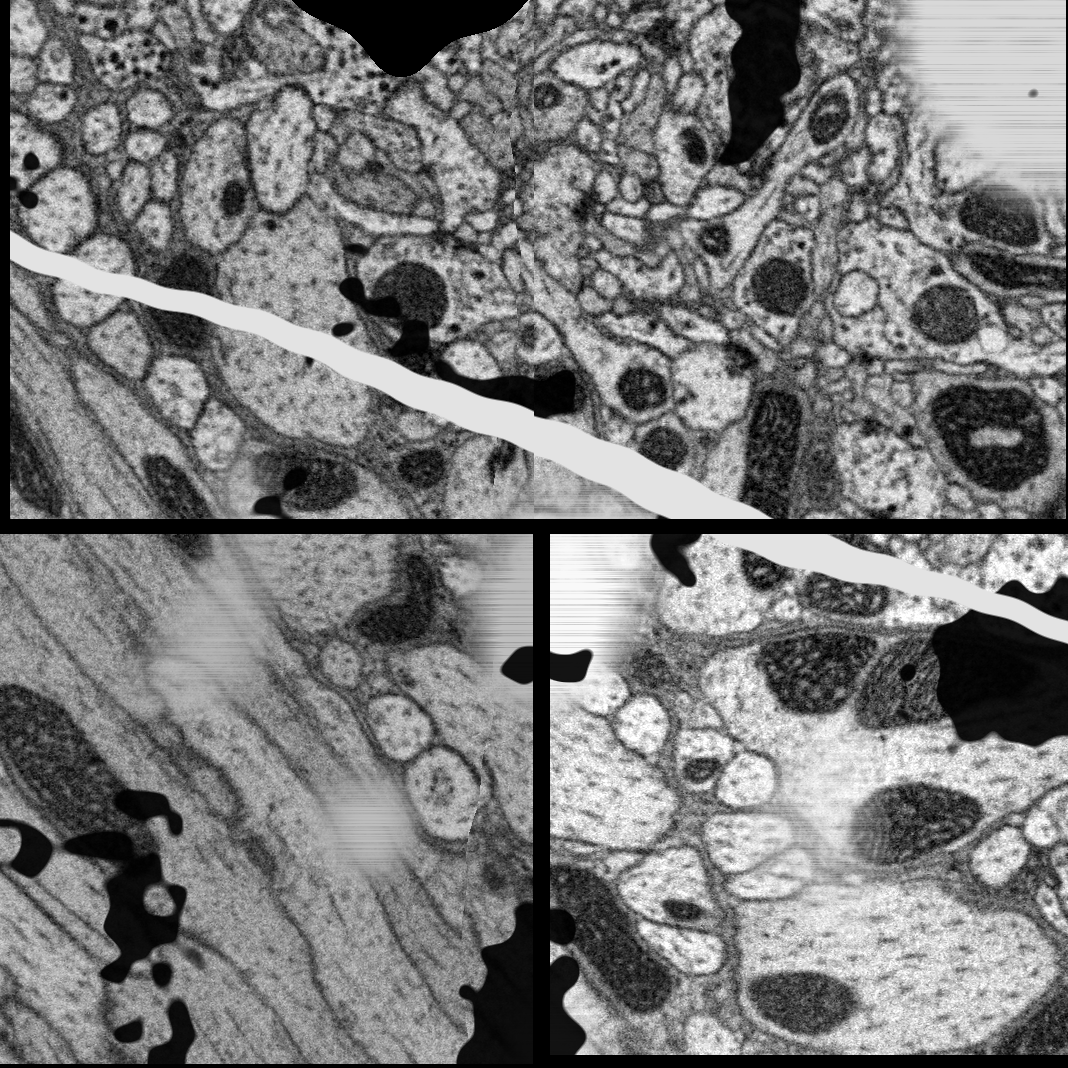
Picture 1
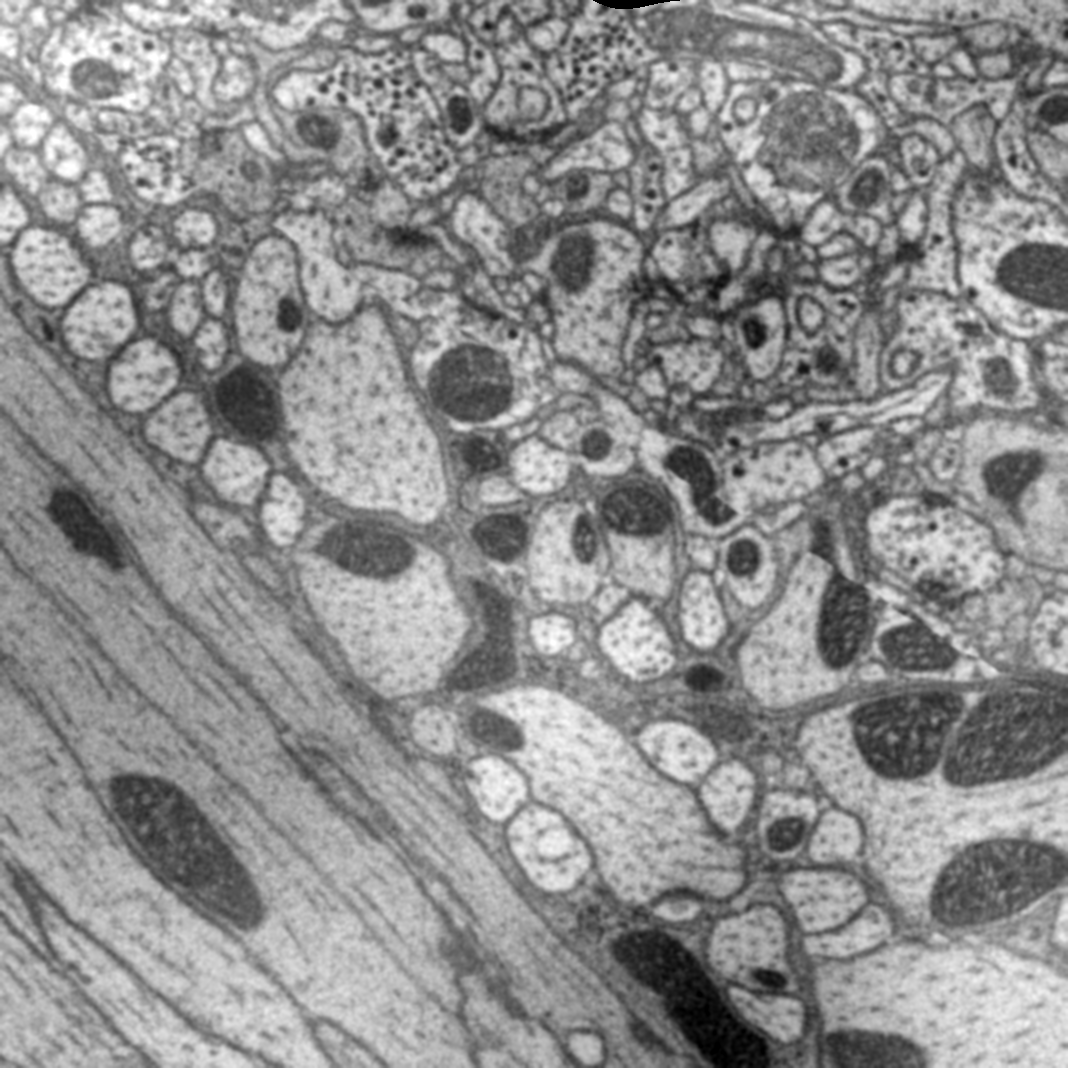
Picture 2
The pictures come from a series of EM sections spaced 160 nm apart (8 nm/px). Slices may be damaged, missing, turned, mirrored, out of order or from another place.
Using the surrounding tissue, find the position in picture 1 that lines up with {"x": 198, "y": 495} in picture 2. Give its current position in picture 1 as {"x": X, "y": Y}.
{"x": 123, "y": 412}

